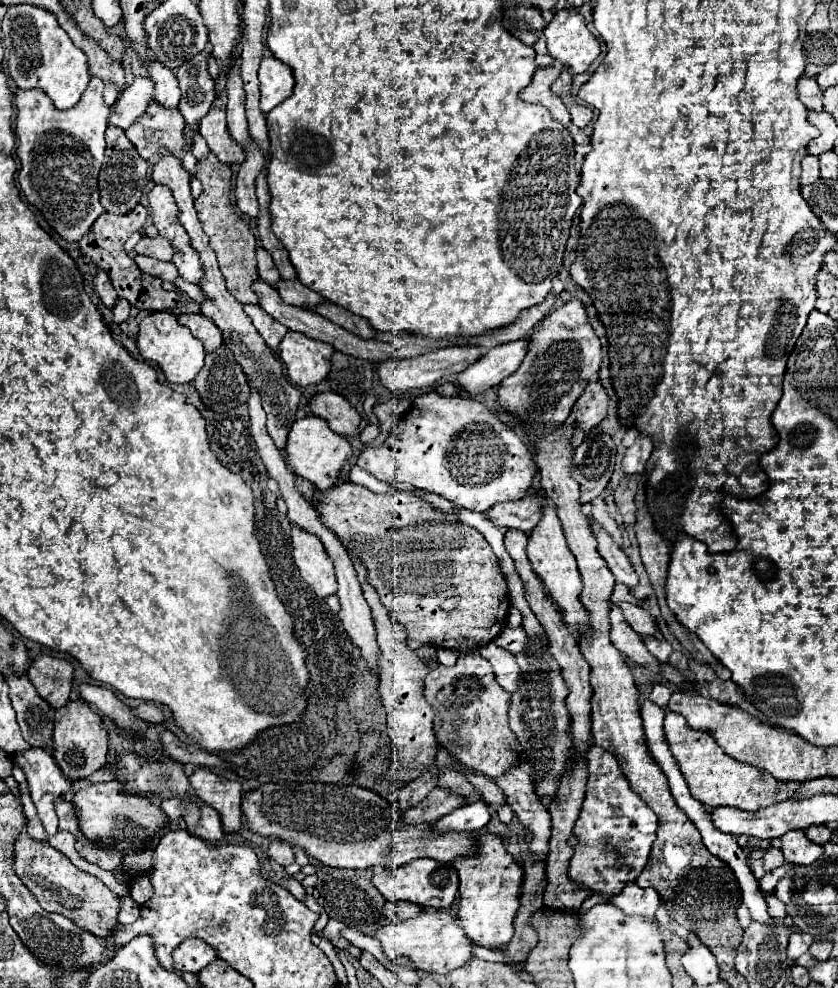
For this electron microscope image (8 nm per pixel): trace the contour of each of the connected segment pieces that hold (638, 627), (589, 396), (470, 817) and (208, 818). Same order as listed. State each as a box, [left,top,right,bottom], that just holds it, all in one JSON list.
[[619,603,659,637],[573,381,609,431],[433,799,489,833],[197,805,225,843]]

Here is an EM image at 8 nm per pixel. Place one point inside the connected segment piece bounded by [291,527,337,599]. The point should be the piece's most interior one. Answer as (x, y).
(315, 567)

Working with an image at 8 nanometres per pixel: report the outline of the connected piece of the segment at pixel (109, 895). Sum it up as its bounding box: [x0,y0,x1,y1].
[15,835,121,939]

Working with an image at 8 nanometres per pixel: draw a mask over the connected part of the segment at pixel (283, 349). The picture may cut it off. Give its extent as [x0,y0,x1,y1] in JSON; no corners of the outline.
[279,331,333,387]

